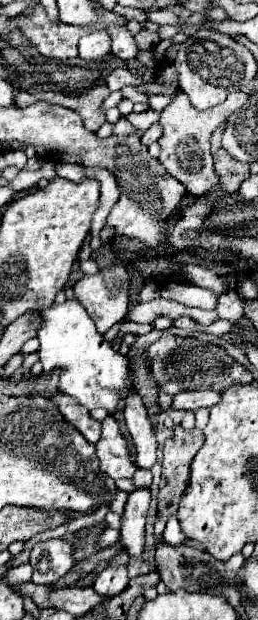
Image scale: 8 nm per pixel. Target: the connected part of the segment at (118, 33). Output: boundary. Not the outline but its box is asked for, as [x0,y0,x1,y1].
[108,26,138,60]

